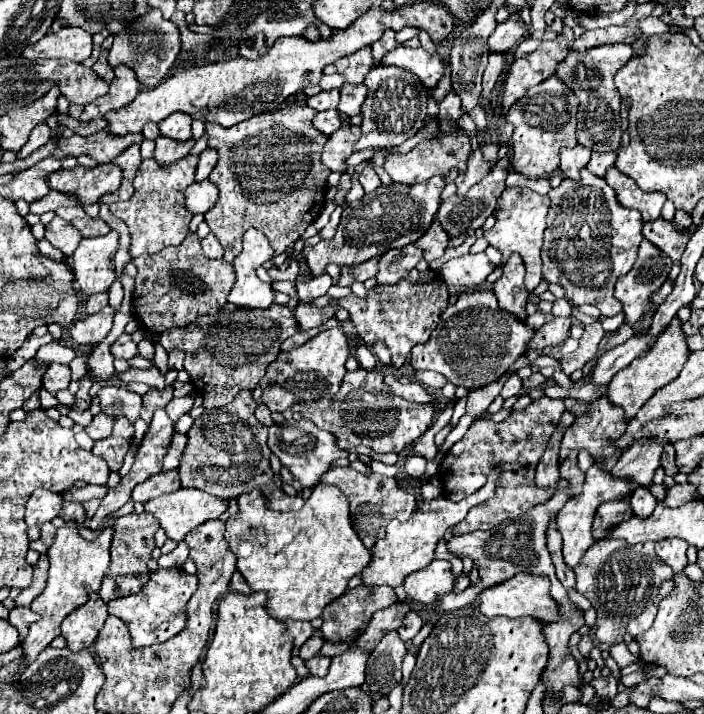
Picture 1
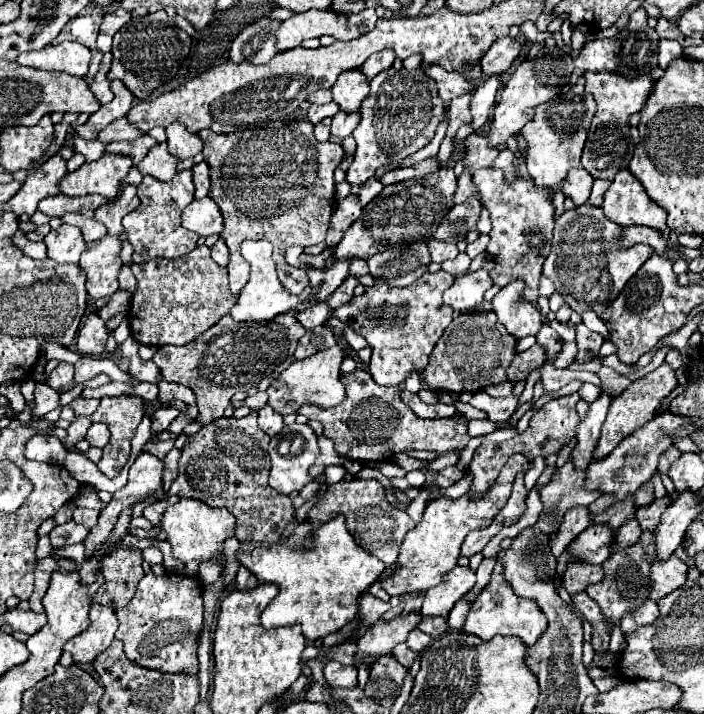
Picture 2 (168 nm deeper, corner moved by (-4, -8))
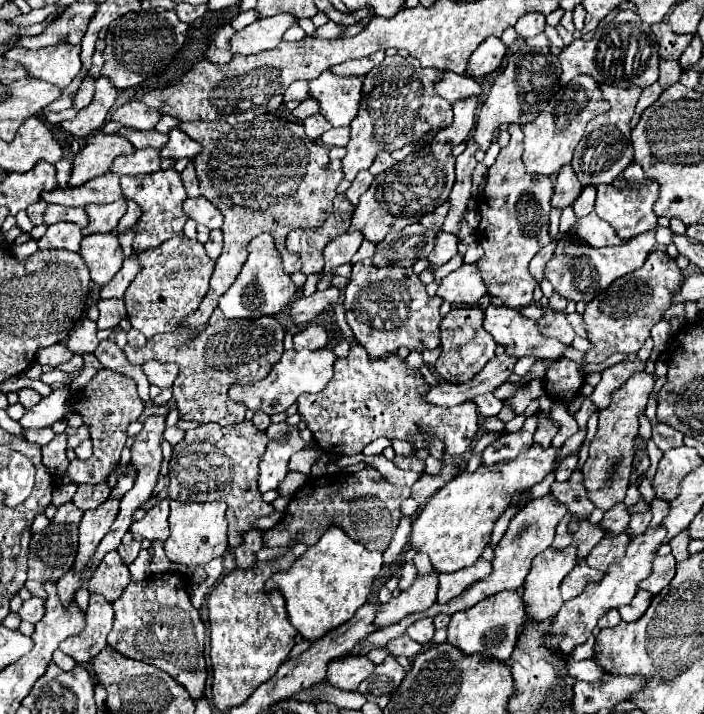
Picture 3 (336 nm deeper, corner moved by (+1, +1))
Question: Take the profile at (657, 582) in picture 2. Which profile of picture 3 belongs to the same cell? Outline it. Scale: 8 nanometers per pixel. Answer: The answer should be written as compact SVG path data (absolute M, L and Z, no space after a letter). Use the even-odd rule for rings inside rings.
M667 555L667 557L655 557L655 569L653 573L641 581L641 589L649 591L651 595L657 595L665 585L669 585L669 581L675 577L675 557Z

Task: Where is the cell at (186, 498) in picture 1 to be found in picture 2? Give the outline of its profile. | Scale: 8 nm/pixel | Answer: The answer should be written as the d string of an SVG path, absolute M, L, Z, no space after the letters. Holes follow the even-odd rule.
M180 500L174 506L168 506L162 518L162 530L168 534L168 542L172 546L172 556L186 562L206 562L218 558L222 552L222 544L226 538L234 536L234 516L226 508L210 508L206 502L200 500Z

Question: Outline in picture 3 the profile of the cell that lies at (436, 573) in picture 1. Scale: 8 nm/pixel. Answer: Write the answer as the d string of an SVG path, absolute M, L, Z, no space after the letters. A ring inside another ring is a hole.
M485 559L475 561L471 567L463 567L453 573L439 573L439 591L437 591L437 603L447 603L451 597L459 595L467 585L475 583L477 579L487 577L491 573L491 563Z

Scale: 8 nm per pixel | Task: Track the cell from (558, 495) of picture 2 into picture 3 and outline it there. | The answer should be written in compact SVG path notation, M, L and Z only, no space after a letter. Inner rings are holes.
M547 493L547 495L539 497L539 499L531 499L531 501L511 519L507 533L503 535L503 539L501 539L499 545L495 547L495 559L491 561L493 571L489 573L489 577L471 583L461 595L453 597L453 599L447 601L445 605L435 603L431 609L427 609L427 611L423 611L423 613L411 613L411 617L407 617L407 621L399 621L399 625L391 625L391 629L383 629L383 631L377 629L377 631L373 631L373 633L361 643L361 647L355 647L355 649L349 651L349 653L353 653L353 655L365 655L365 653L371 651L371 649L383 647L389 639L401 637L401 635L405 633L405 629L407 629L411 623L415 623L417 619L435 617L435 615L439 615L439 613L453 615L455 611L467 609L467 607L475 605L477 601L481 601L481 599L485 599L485 597L489 597L489 595L495 595L495 593L499 593L499 591L503 591L503 589L519 589L519 587L525 583L525 577L527 577L529 567L531 567L531 561L533 561L541 551L545 551L545 549L551 545L551 541L553 541L553 537L555 537L555 527L557 527L557 523L561 521L561 517L563 517L565 513L567 513L567 507L565 507L563 503L559 503L551 493Z

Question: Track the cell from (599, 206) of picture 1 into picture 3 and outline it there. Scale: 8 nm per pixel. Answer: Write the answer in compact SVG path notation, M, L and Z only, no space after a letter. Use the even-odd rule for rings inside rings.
M655 231L641 233L623 245L601 247L601 249L595 249L595 247L583 243L581 239L577 239L571 233L565 233L557 239L557 249L555 249L553 257L549 259L549 263L545 265L545 279L567 301L589 303L599 293L603 293L603 289L607 289L615 279L639 269L643 265L643 261L647 259L647 255L655 249L655 245L657 245Z

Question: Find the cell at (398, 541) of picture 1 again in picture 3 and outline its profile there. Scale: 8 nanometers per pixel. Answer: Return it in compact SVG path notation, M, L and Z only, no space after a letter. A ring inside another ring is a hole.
M531 445L511 461L495 463L495 467L479 467L475 473L459 473L443 489L431 495L425 507L419 511L411 525L409 547L417 553L429 555L433 569L439 573L451 573L473 565L479 559L483 547L489 543L493 523L509 507L511 495L515 491L533 487L547 473L551 473L555 457L557 451L539 451L539 445Z

